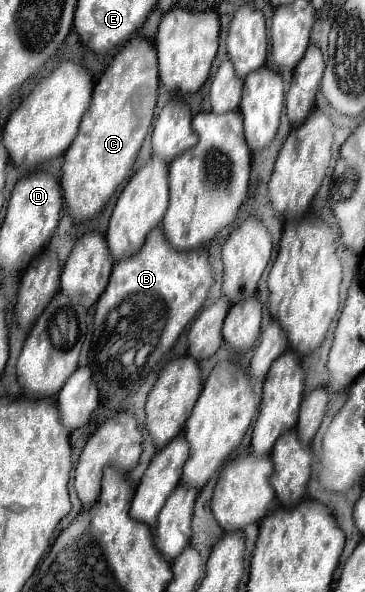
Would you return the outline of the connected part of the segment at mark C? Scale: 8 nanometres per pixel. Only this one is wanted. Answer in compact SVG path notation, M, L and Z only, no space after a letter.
M134 36L114 56L92 92L92 104L82 118L78 136L64 154L62 196L76 222L98 216L112 194L132 174L140 146L148 134L158 100L158 60L154 44Z

